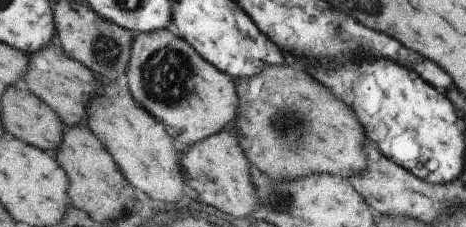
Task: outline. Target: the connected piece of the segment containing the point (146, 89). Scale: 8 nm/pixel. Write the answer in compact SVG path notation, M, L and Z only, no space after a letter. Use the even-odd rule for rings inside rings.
M171 29L136 32L124 75L135 103L164 124L174 147L190 147L222 131L226 125L232 125L238 106L234 79L204 61Z

